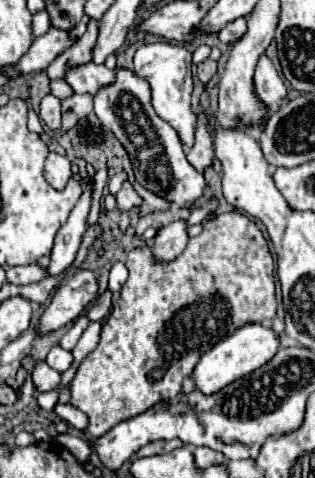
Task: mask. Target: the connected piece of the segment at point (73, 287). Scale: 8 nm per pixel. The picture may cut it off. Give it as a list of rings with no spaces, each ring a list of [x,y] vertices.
[[[77,271],[69,277],[51,297],[51,303],[45,307],[39,317],[37,333],[45,337],[51,331],[61,329],[81,315],[85,305],[89,305],[97,297],[97,277],[93,271]]]

